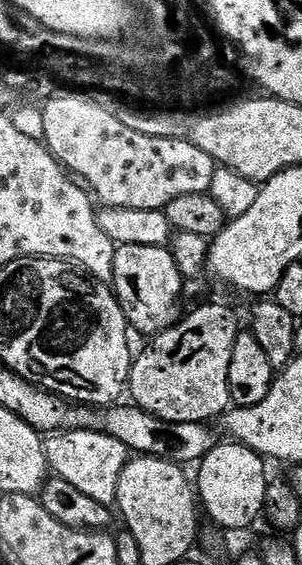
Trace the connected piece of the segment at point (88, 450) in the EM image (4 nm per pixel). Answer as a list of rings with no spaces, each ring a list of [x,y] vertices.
[[[68,429],[48,436],[44,440],[48,468],[56,478],[68,481],[81,493],[105,504],[114,506],[118,499],[120,475],[124,465],[129,462],[131,452],[123,442],[101,429]]]

